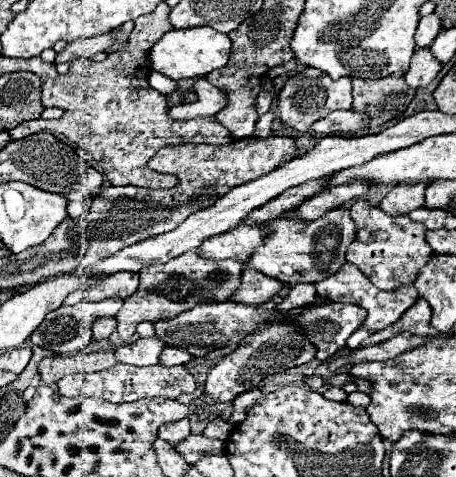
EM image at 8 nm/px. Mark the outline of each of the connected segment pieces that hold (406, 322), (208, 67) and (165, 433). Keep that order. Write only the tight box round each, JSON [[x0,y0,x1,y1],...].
[[361,298,431,348],[149,26,231,80],[159,420,189,446]]

